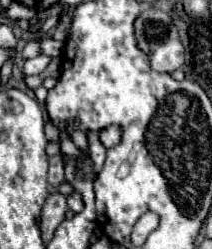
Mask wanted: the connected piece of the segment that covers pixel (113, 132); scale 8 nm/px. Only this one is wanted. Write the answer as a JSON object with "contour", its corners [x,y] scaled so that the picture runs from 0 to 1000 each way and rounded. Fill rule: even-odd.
{"contour":[[[505,510],[505,518],[467,526],[467,558],[476,558],[476,574],[514,598],[514,590],[533,590],[533,582],[561,574],[571,526],[561,526],[561,510]]]}

